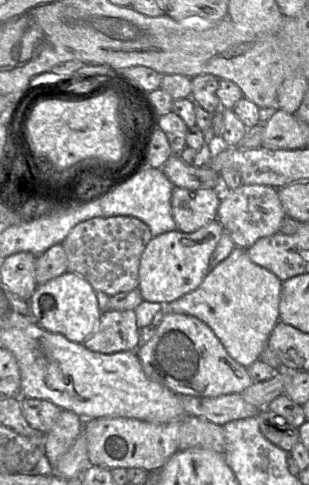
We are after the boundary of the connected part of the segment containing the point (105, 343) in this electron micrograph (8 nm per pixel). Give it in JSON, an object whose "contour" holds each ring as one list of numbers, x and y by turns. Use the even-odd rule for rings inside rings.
{"contour":[[135,310,102,312,97,328,83,344,104,354,137,351,141,339]]}

